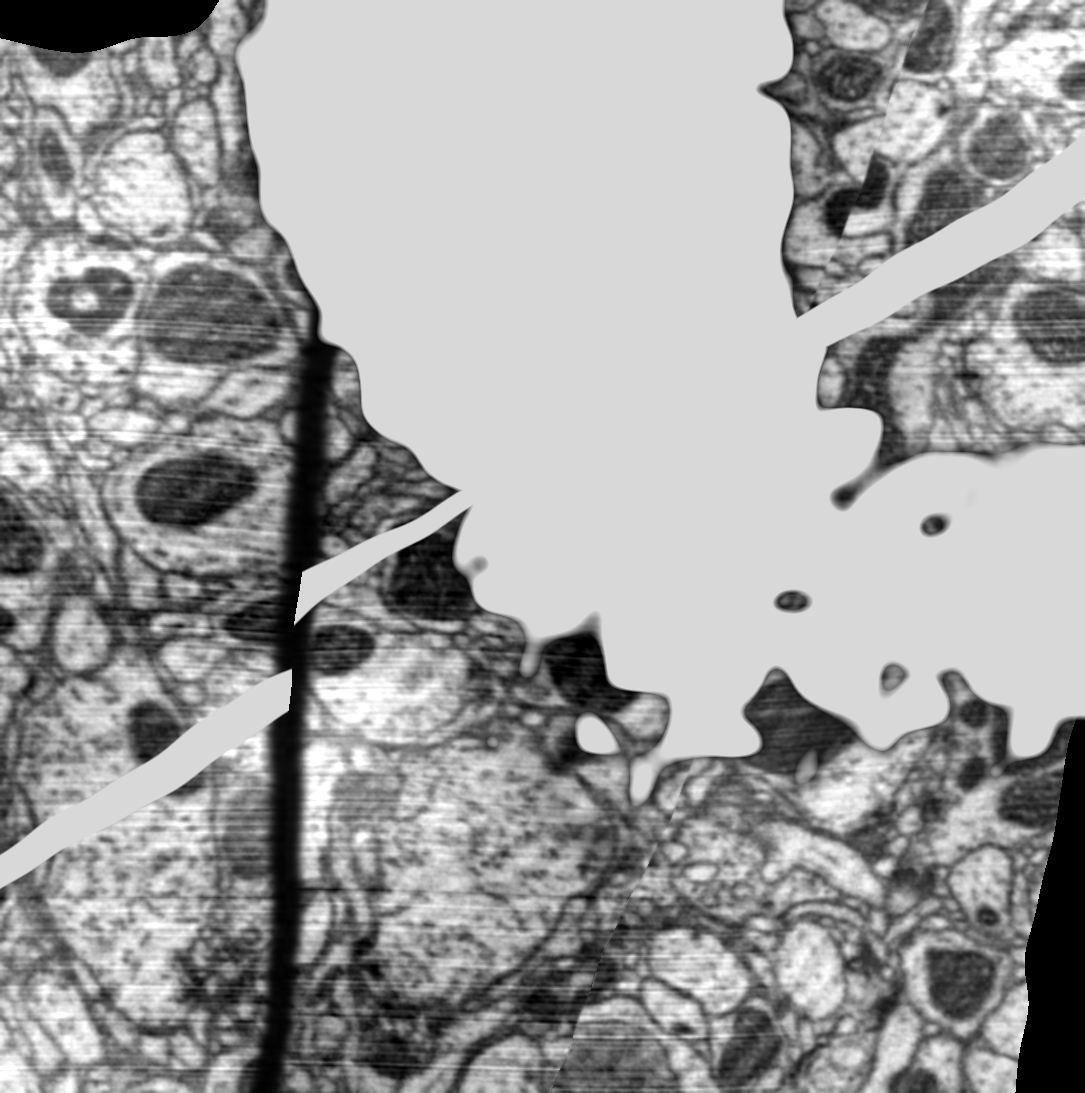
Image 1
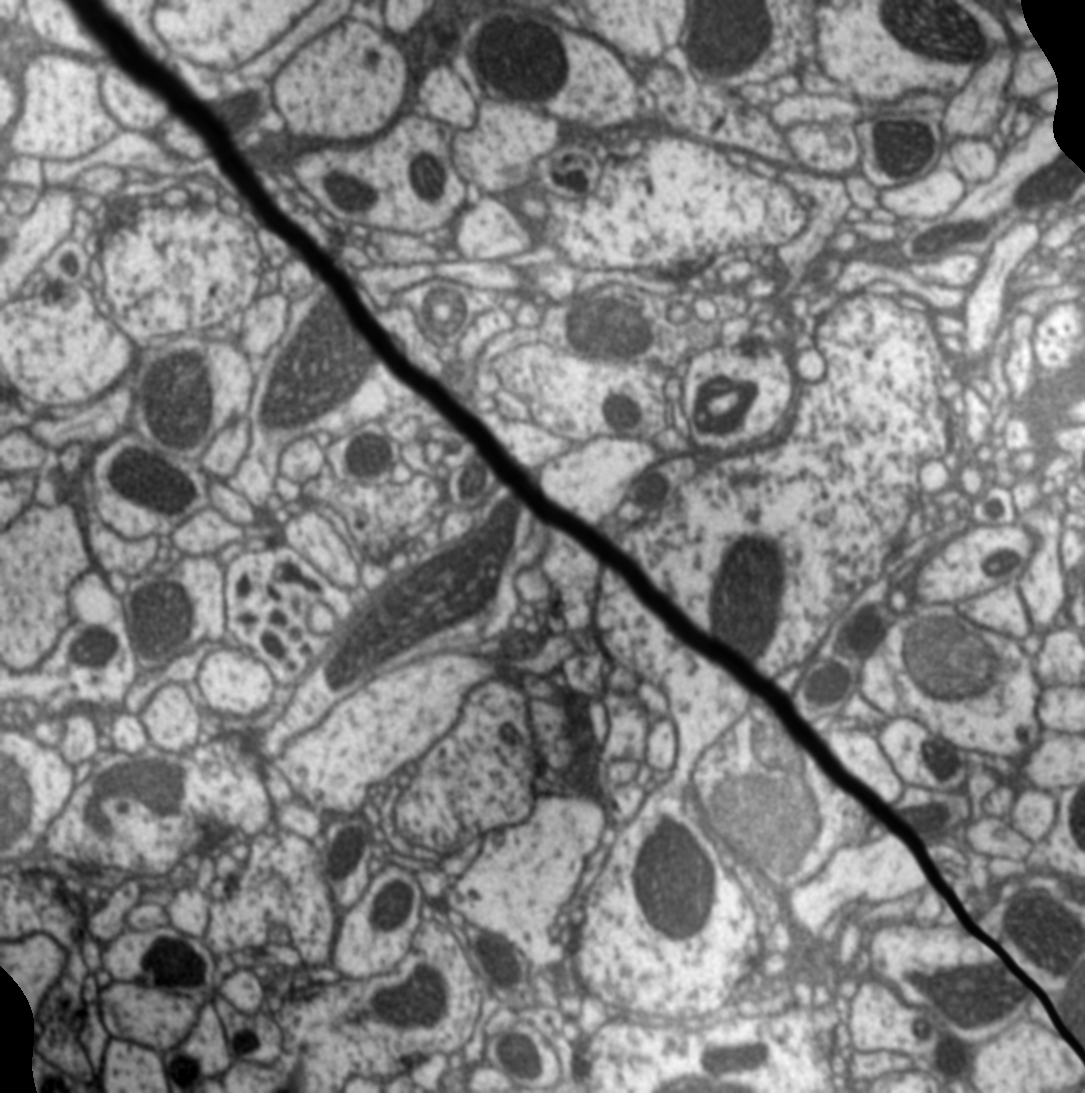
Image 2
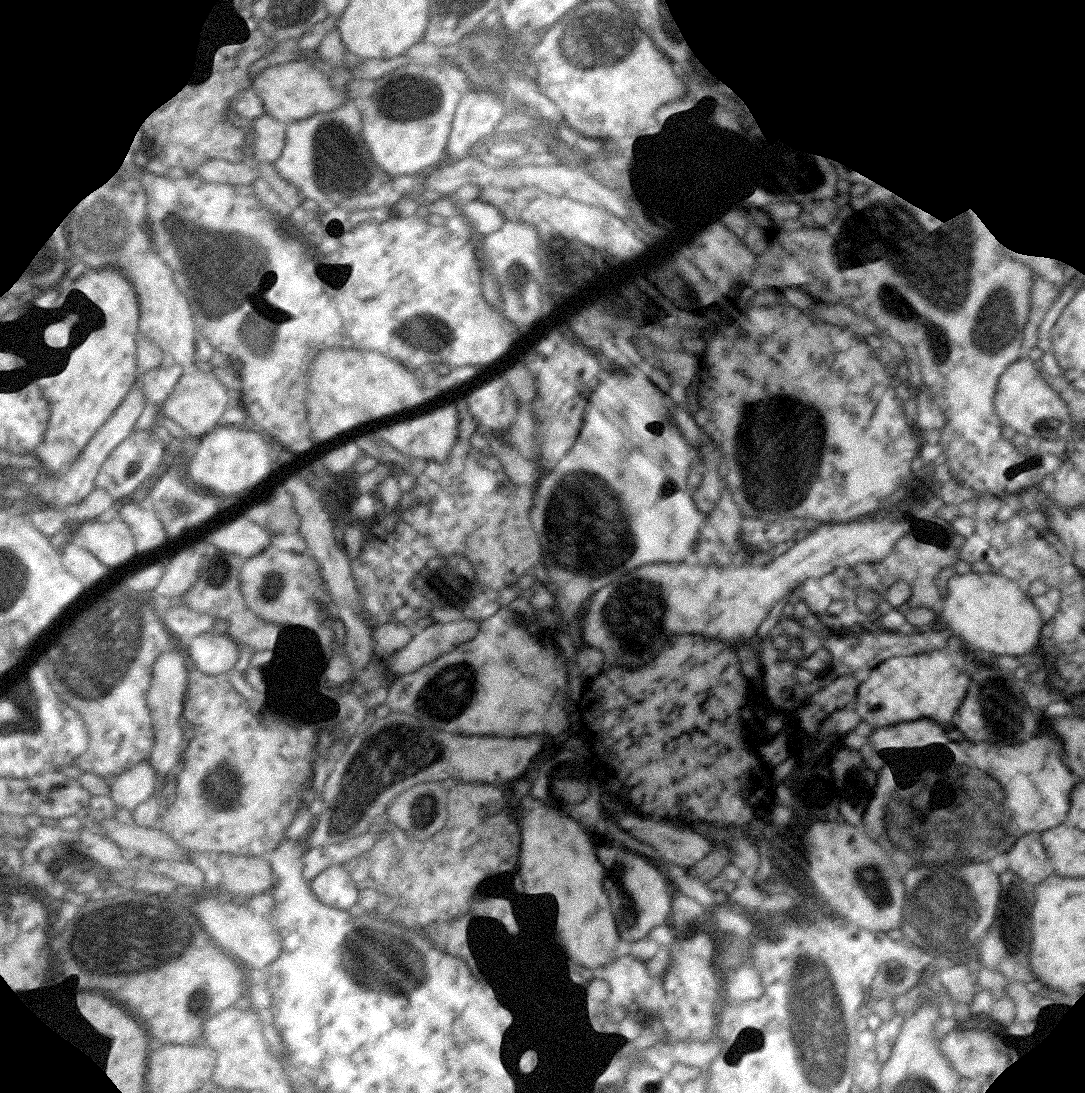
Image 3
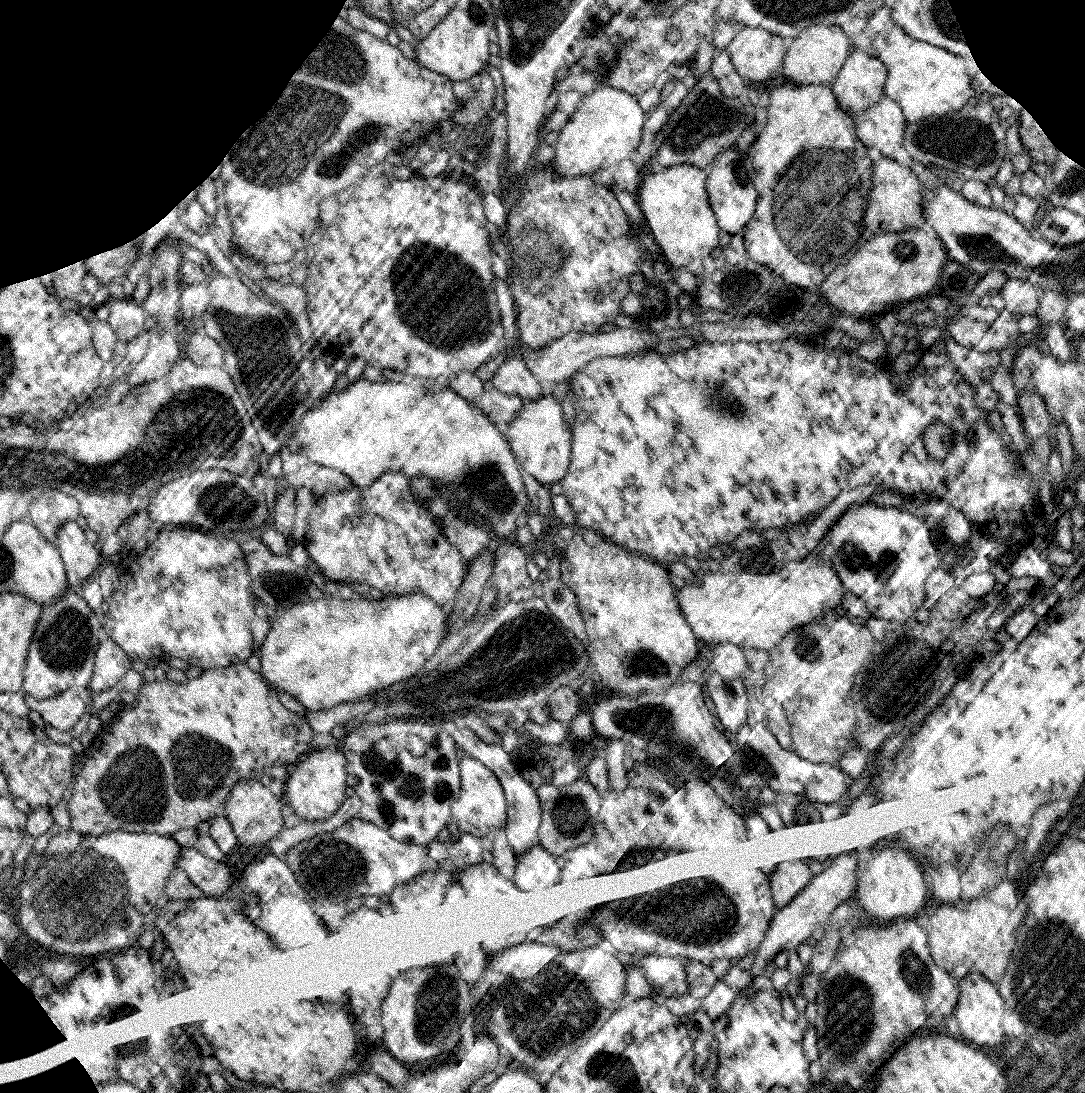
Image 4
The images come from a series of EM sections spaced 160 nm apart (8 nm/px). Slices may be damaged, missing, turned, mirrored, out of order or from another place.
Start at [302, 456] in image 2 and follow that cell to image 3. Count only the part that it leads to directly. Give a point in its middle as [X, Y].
[213, 654]

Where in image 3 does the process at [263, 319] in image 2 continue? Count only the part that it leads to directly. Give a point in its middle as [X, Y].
[129, 791]

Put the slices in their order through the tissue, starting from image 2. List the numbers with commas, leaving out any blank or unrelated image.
2, 4, 1, 3

